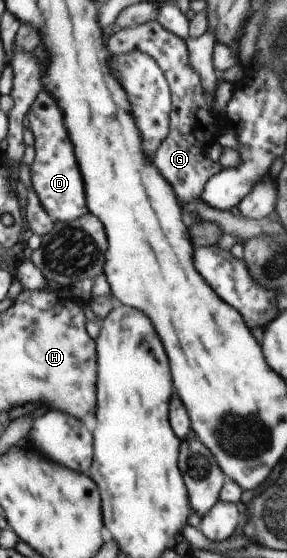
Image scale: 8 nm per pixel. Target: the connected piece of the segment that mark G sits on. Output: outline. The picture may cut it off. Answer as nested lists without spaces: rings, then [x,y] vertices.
[[[150,21],[142,26],[138,25],[134,28],[122,29],[108,40],[108,48],[112,54],[126,54],[132,51],[140,51],[148,56],[151,56],[162,69],[164,76],[169,84],[171,92],[171,108],[169,114],[169,133],[166,138],[159,144],[154,156],[154,166],[162,172],[162,176],[172,184],[176,196],[180,198],[180,202],[192,203],[201,198],[202,191],[206,183],[212,176],[218,174],[222,169],[222,165],[218,161],[214,161],[206,155],[204,147],[206,143],[214,142],[218,129],[216,127],[216,117],[214,108],[210,102],[206,101],[205,92],[201,85],[201,76],[198,71],[195,71],[189,63],[189,50],[187,49],[186,41],[173,32],[168,32],[158,21]]]

